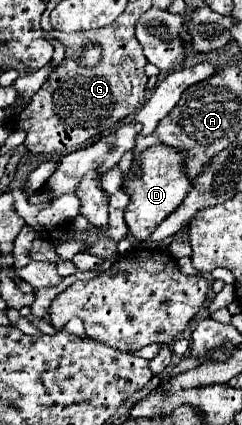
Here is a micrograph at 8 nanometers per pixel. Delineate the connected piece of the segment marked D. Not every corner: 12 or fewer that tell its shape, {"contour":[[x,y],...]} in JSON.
{"contour":[[150,146],[122,190],[124,220],[140,242],[192,190],[178,148]]}

